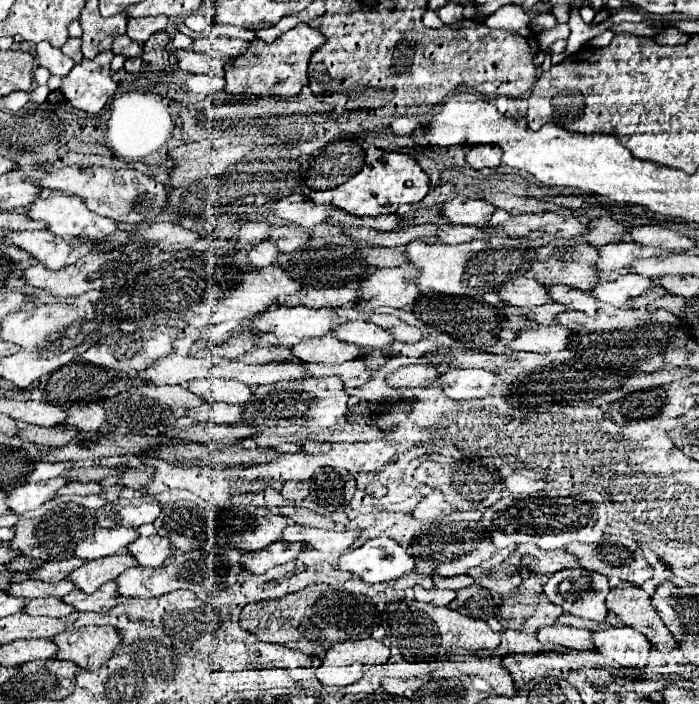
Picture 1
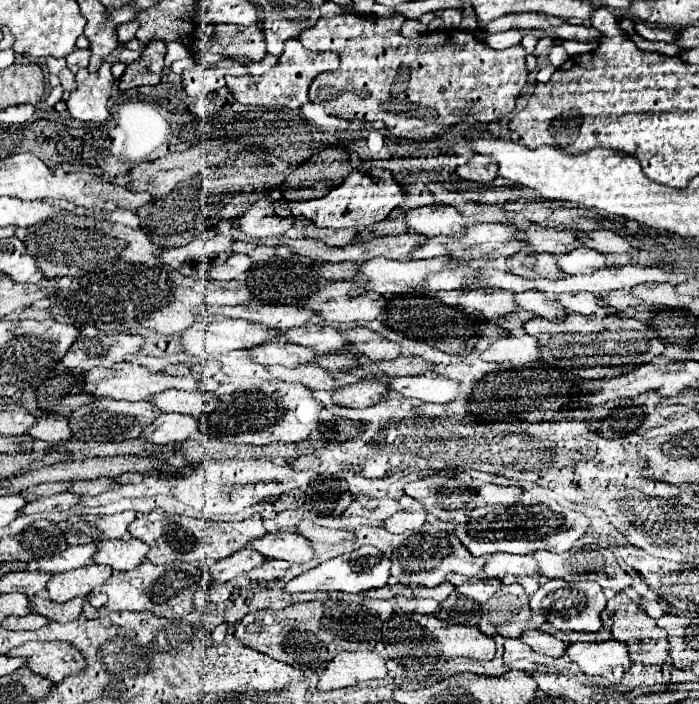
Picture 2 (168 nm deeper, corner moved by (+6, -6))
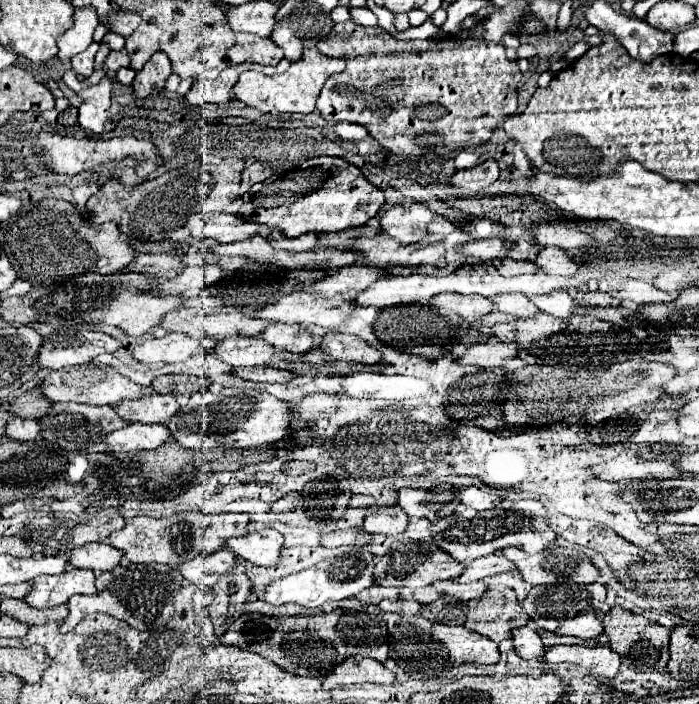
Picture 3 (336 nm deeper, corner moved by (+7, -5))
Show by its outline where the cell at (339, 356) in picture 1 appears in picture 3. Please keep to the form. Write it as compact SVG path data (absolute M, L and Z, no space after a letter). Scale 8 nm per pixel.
M230 336L224 338L214 350L220 360L228 362L234 368L250 368L250 366L270 366L276 360L276 350L260 338L250 336Z

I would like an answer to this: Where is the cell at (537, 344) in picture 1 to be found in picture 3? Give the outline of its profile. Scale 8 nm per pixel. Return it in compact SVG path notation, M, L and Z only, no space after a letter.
M486 342L486 344L472 344L464 356L460 356L460 364L474 364L480 368L502 367L504 361L512 356L518 356L518 344L516 342Z

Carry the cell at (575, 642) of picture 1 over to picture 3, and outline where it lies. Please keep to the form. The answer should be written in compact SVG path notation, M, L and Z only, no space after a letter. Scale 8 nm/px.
M522 626L516 628L512 632L512 642L514 642L514 650L520 658L530 660L530 658L542 658L546 648L542 644L542 638L536 630L532 630L530 626Z

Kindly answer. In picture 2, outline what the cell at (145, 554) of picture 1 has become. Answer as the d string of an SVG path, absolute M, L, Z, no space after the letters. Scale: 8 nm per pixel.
M113 539L97 545L93 563L109 565L113 571L131 571L145 561L145 543L137 539Z

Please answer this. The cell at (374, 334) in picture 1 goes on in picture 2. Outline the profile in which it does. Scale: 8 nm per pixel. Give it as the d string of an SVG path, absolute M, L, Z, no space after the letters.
M307 323L303 327L295 327L285 331L285 339L295 345L311 347L317 353L335 353L337 349L345 347L345 341L341 341L343 333L337 331L335 327L321 327L315 323Z

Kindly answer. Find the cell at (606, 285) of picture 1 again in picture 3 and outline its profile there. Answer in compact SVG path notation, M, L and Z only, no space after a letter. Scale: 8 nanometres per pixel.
M552 292L544 296L532 298L532 302L538 306L538 310L552 314L556 318L566 318L574 314L574 300L568 292Z

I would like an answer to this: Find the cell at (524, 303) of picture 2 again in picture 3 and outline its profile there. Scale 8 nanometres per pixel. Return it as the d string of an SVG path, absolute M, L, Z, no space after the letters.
M520 293L498 295L494 299L494 304L500 312L508 312L518 318L530 318L538 312L538 308Z

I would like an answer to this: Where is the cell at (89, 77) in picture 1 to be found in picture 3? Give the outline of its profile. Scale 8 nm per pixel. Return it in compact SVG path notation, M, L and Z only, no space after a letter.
M104 76L98 84L82 90L80 94L84 100L78 106L78 124L84 130L92 130L100 134L110 116L110 104L112 104L110 102L110 96L112 96L110 76Z

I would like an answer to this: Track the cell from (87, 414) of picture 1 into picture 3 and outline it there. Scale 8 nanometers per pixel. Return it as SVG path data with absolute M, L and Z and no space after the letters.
M14 418L8 422L6 434L14 440L38 440L40 438L40 422L32 418Z

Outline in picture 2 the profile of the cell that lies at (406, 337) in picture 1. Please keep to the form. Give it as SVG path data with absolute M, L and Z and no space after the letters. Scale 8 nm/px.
M353 327L353 329L345 331L345 341L359 355L363 355L371 361L383 361L383 359L389 361L389 359L395 359L401 353L397 343L379 337L377 333L369 331L367 327Z

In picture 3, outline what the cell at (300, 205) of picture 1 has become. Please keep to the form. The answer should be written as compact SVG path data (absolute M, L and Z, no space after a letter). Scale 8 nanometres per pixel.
M192 214L186 222L190 234L194 238L214 238L218 242L238 242L252 238L260 232L260 224L252 224L250 220L240 220L236 214Z

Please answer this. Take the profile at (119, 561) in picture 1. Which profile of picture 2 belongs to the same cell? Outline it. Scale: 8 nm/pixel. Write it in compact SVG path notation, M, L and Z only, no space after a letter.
M89 565L65 573L57 573L47 581L47 597L53 603L65 603L73 597L85 597L95 587L103 585L111 577L111 571L105 565Z

